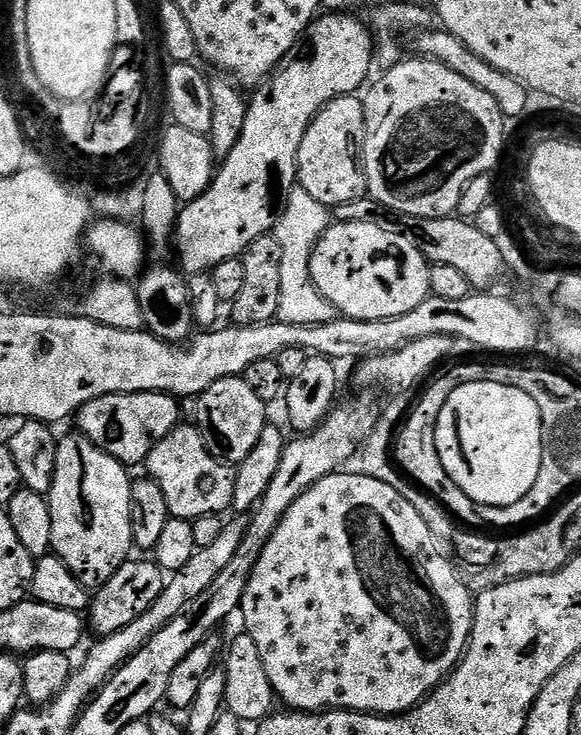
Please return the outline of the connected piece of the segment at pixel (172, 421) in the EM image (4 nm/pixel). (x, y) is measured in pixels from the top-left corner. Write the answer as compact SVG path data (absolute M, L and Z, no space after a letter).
M135 392L134 394L114 394L94 398L94 402L86 402L74 417L79 435L90 438L94 446L98 446L110 458L119 464L133 466L143 465L147 461L150 450L166 438L176 425L181 423L180 408L177 397L168 396L165 392Z

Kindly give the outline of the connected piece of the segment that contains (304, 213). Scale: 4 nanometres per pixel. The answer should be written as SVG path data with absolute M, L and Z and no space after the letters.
M293 187L287 193L288 205L283 205L279 213L274 235L278 246L282 246L281 267L282 291L279 295L279 314L277 319L281 323L298 325L320 325L337 319L336 307L332 305L314 286L309 270L309 259L314 246L319 242L320 236L333 223L333 213L318 198L306 194L302 187Z

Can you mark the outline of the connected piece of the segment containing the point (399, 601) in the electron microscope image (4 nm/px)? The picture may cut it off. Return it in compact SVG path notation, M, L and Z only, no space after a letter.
M341 470L332 473L332 475L322 478L314 486L310 486L300 497L290 506L290 510L286 510L286 514L282 518L282 522L274 530L274 534L270 538L270 542L266 542L266 546L262 550L262 554L258 558L258 562L254 566L254 570L250 574L250 582L246 586L246 594L242 594L242 602L240 603L238 612L242 617L244 615L243 631L250 638L254 638L254 642L258 646L258 654L262 654L262 666L266 666L266 678L270 678L270 686L273 693L277 697L280 696L285 700L289 709L297 712L326 712L329 710L339 710L341 712L370 712L377 716L399 716L409 712L416 704L421 704L423 700L427 700L429 694L441 684L443 680L447 680L449 674L456 669L456 665L464 658L464 649L468 647L468 640L472 637L472 617L474 615L474 592L471 588L463 585L458 580L458 574L453 575L452 569L444 566L445 560L438 560L442 574L434 576L432 580L432 590L434 590L434 598L436 598L436 606L432 610L404 610L404 608L418 608L418 606L404 606L404 503L407 501L400 493L399 487L395 484L387 484L380 482L376 478L370 478L357 474L355 471Z

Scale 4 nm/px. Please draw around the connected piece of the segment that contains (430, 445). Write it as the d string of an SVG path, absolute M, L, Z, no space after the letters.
M442 374L437 375L429 383L429 388L425 392L419 393L411 411L404 417L395 434L394 460L400 472L412 484L419 486L433 500L443 505L457 521L472 526L472 523L477 523L478 520L478 505L452 481L450 474L446 474L446 470L438 458L438 446L436 445L438 414L442 414L442 406L446 406L448 401L447 398L442 398L442 384L439 382L442 382Z

